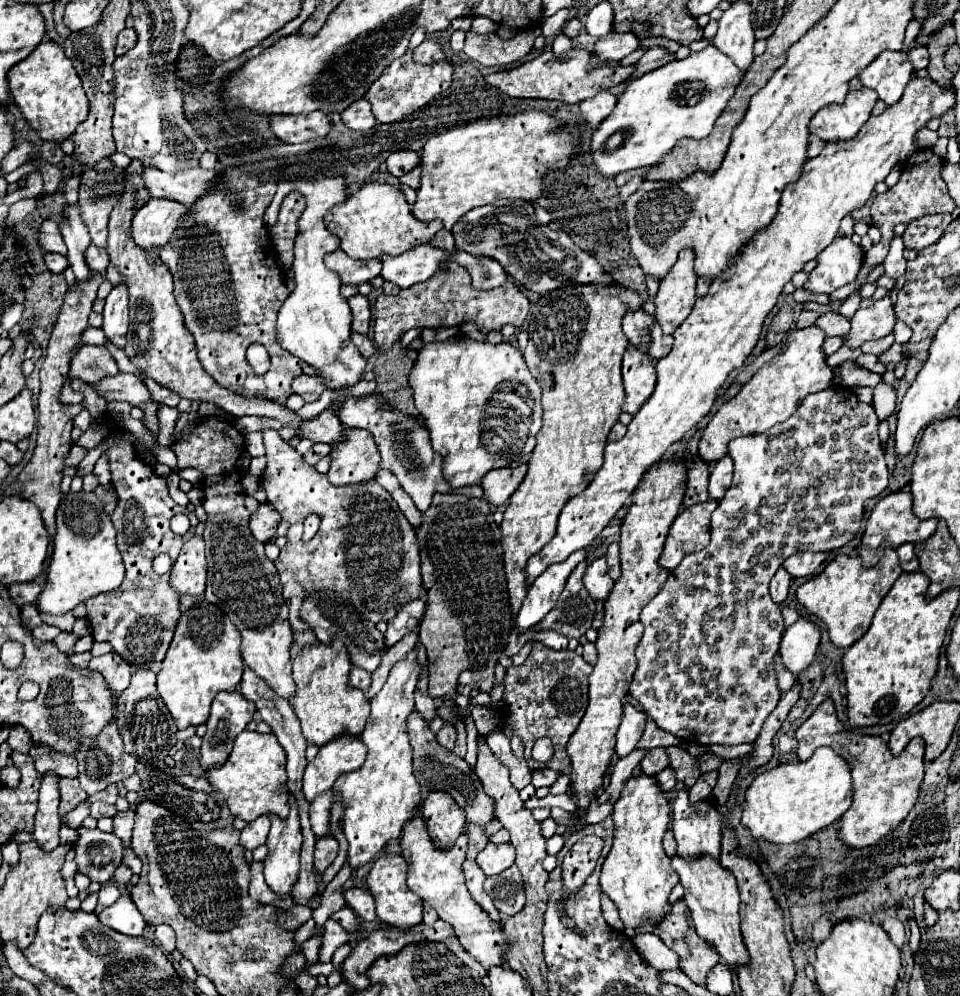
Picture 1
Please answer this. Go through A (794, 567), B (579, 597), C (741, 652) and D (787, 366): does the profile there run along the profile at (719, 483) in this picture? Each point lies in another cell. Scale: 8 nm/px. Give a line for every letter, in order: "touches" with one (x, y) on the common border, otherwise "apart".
A: apart
B: apart
C: touches (732, 475)
D: touches (719, 459)

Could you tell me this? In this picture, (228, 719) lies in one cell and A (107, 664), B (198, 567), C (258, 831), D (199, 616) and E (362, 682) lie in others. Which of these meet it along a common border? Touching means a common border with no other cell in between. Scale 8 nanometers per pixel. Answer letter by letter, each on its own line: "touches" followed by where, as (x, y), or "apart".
A: apart
B: apart
C: apart
D: touches (214, 698)
E: apart

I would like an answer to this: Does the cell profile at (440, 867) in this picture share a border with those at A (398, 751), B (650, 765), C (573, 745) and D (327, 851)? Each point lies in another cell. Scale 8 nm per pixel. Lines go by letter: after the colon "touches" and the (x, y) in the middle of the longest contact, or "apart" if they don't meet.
A: touches (408, 820)
B: apart
C: apart
D: apart

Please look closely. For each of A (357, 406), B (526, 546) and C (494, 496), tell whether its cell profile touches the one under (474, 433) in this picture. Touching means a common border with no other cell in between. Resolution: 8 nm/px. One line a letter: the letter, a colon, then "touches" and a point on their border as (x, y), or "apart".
A: touches (429, 435)
B: touches (540, 397)
C: touches (491, 471)

